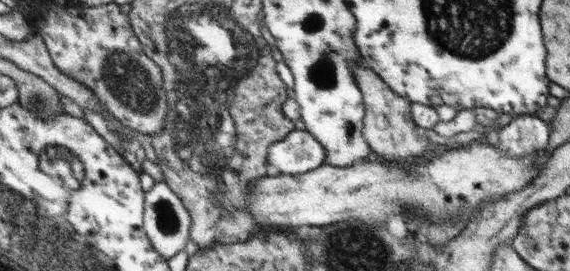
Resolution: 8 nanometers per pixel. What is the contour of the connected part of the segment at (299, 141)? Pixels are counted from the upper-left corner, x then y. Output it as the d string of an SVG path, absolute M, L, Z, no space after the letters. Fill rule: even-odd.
M292 130L269 151L269 167L273 175L300 175L322 163L326 163L324 145L306 130Z

